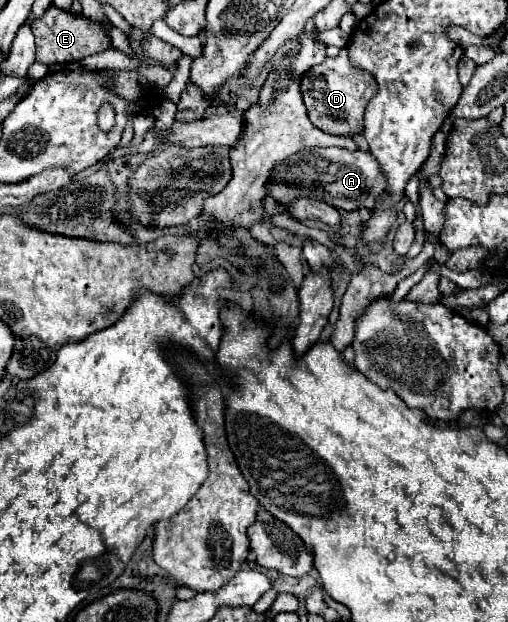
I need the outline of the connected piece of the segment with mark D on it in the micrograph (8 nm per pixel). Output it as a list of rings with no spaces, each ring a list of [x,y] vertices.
[[[347,48],[337,58],[327,58],[323,64],[313,66],[303,76],[303,100],[313,126],[335,136],[357,136],[363,132],[363,112],[371,98],[377,94],[377,82],[371,74],[355,70],[347,58]]]

